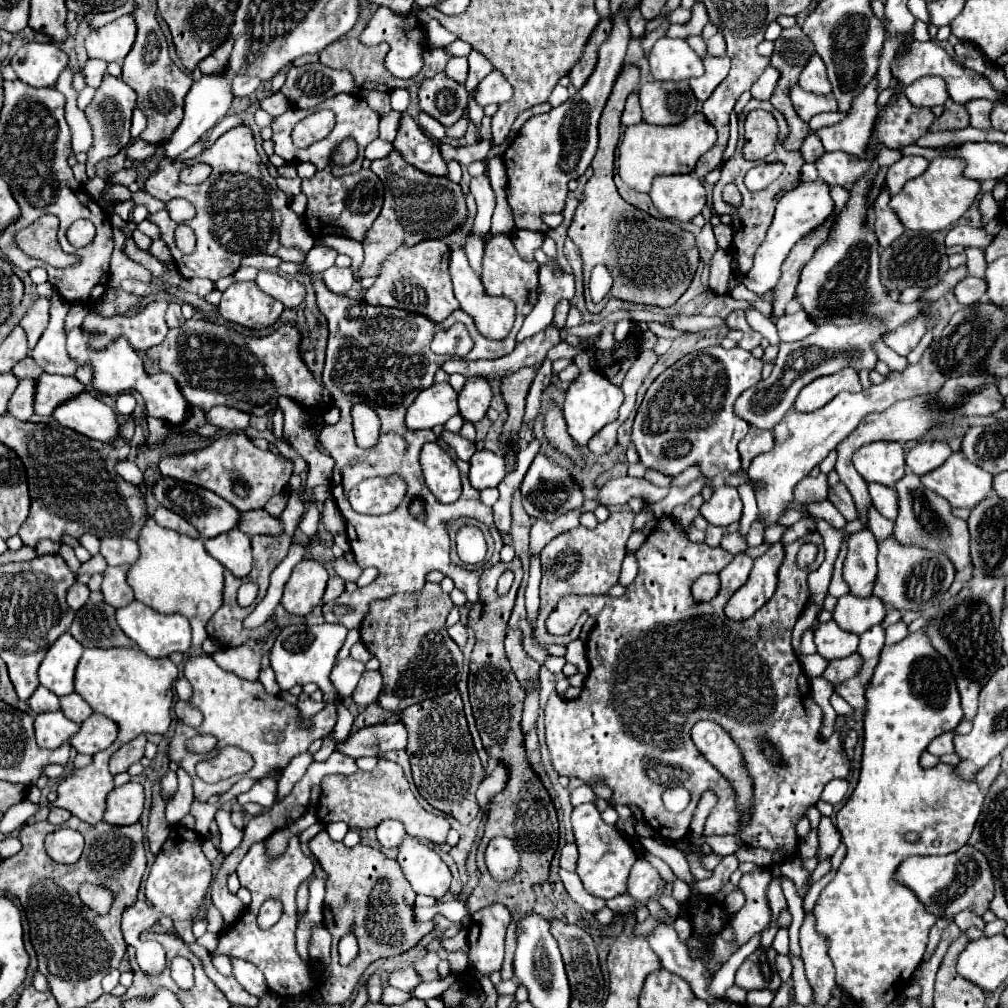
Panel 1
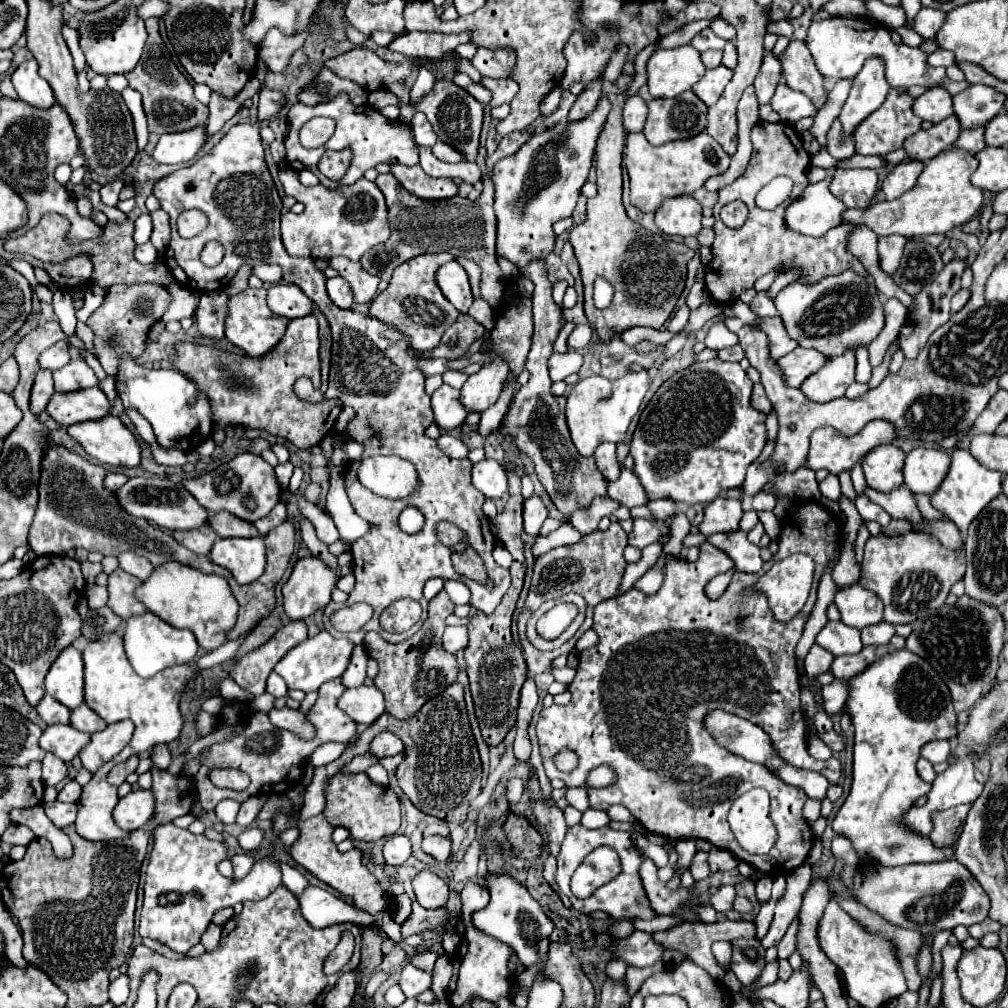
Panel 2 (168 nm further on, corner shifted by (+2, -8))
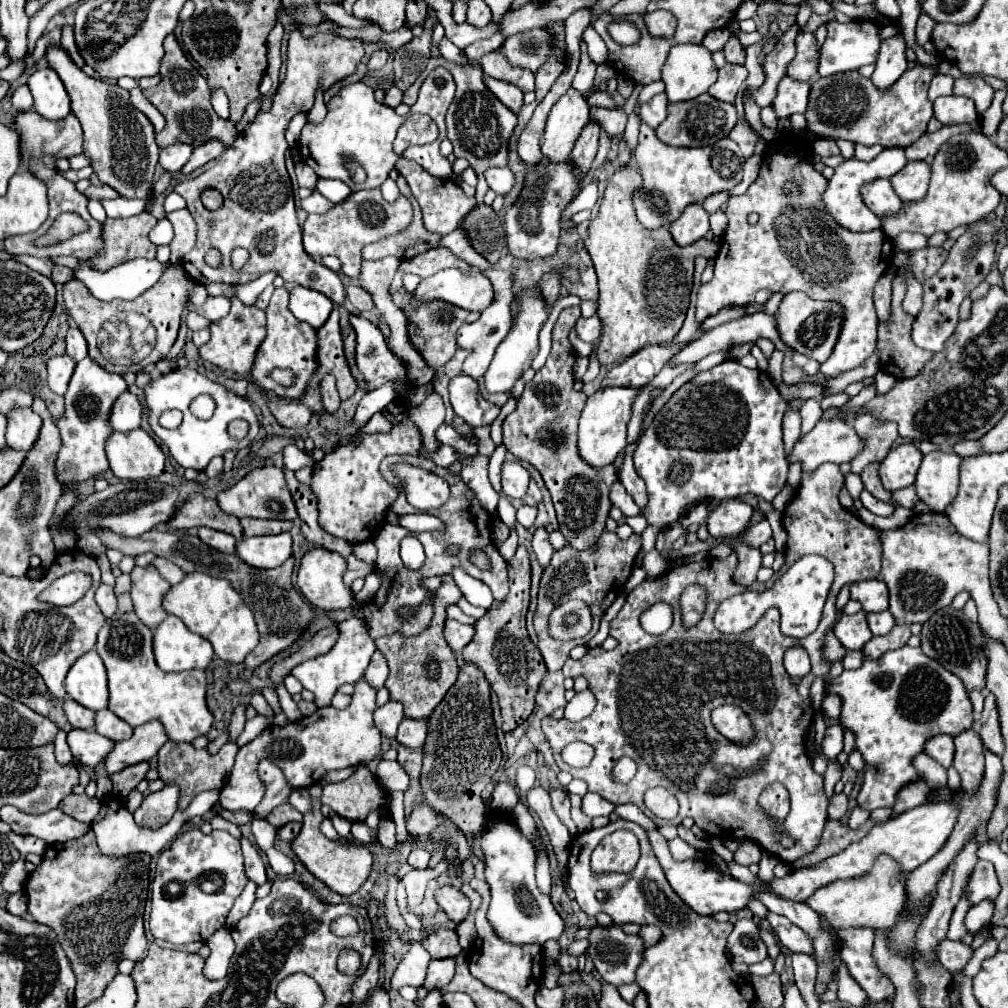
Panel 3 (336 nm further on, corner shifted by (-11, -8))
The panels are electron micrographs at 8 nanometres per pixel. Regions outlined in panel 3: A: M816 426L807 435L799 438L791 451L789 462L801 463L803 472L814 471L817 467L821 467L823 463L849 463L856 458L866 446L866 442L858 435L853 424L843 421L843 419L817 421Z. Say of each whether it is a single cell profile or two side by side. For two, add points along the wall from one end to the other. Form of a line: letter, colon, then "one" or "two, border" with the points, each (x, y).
A: one

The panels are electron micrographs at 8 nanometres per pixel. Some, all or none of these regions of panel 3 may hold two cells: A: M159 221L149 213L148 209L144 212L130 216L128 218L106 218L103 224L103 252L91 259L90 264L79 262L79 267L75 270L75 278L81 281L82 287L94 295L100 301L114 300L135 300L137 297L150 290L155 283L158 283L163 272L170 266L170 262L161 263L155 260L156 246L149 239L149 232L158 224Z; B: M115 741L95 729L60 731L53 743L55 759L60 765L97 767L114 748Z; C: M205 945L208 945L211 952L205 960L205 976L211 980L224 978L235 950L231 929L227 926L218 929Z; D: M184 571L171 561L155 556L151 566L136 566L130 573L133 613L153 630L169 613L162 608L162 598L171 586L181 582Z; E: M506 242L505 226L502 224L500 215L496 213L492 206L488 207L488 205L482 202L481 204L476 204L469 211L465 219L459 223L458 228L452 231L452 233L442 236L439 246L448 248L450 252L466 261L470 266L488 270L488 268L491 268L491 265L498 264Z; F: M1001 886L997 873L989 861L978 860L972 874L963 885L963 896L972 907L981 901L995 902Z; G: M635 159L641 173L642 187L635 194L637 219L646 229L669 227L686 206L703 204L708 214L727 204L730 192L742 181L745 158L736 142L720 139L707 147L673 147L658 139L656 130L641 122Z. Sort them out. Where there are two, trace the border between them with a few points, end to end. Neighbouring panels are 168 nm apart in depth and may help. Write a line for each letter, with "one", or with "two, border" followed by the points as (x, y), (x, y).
A: two, border (154, 260), (136, 257), (120, 262), (105, 271), (96, 270), (89, 265)
B: two, border (67, 732), (66, 741), (68, 748), (78, 764)
C: one
D: two, border (150, 566), (153, 566), (171, 585)
E: two, border (458, 228), (465, 232), (469, 243), (491, 264)
F: one
G: two, border (728, 191), (723, 190), (710, 194), (703, 203)

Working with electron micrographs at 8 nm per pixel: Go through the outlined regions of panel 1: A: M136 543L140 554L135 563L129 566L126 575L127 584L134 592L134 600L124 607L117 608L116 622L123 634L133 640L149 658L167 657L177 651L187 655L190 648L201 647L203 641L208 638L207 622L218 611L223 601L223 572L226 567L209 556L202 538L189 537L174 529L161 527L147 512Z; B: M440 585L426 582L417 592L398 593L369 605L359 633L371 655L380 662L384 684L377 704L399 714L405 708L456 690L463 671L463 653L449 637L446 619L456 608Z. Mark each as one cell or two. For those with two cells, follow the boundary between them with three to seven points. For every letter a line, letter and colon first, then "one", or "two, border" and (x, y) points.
A: two, border (134, 600), (140, 600), (161, 613), (180, 613), (189, 623), (191, 630), (190, 647)
B: one

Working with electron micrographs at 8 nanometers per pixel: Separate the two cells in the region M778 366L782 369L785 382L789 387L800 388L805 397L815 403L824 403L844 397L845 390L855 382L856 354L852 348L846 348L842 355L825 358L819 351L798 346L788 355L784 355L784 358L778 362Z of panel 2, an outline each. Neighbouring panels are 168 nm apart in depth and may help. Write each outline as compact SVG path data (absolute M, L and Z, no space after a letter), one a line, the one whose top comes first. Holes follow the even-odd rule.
M798 346L788 355L784 355L778 366L782 369L786 384L791 388L800 388L809 375L820 370L825 361L825 356L819 351Z
M846 348L842 355L826 358L820 370L809 375L800 386L801 392L815 403L844 397L845 390L855 382L856 354Z

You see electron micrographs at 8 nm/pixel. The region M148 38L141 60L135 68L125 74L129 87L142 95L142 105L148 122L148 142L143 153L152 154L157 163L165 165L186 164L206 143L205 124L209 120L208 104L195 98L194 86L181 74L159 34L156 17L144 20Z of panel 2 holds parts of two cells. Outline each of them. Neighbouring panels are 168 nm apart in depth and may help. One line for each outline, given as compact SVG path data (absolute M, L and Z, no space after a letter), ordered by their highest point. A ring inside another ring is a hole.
M156 17L144 20L148 38L145 43L141 60L135 68L125 74L129 87L136 89L142 95L142 105L148 122L148 142L143 153L152 154L159 138L166 133L180 133L204 126L209 120L208 104L200 103L195 98L194 86L187 77L181 74L177 65L171 61L171 55L163 44L159 34L159 23Z
M205 125L180 133L166 133L159 138L152 156L159 164L186 164L197 155L205 143Z

